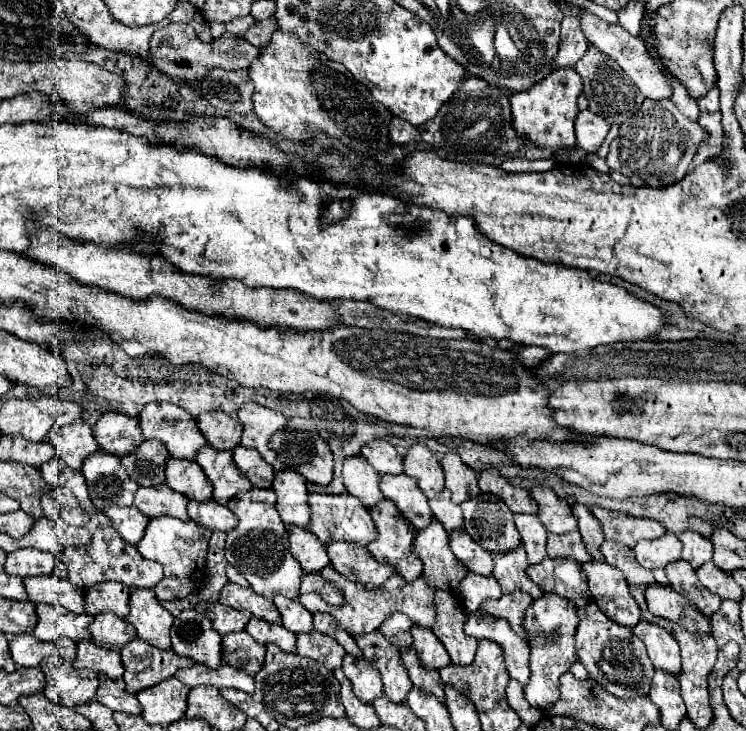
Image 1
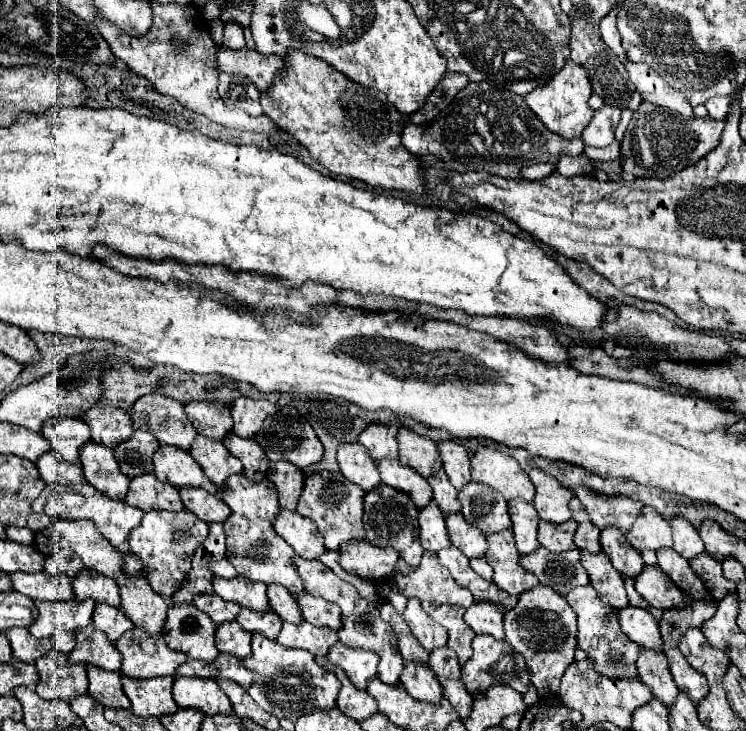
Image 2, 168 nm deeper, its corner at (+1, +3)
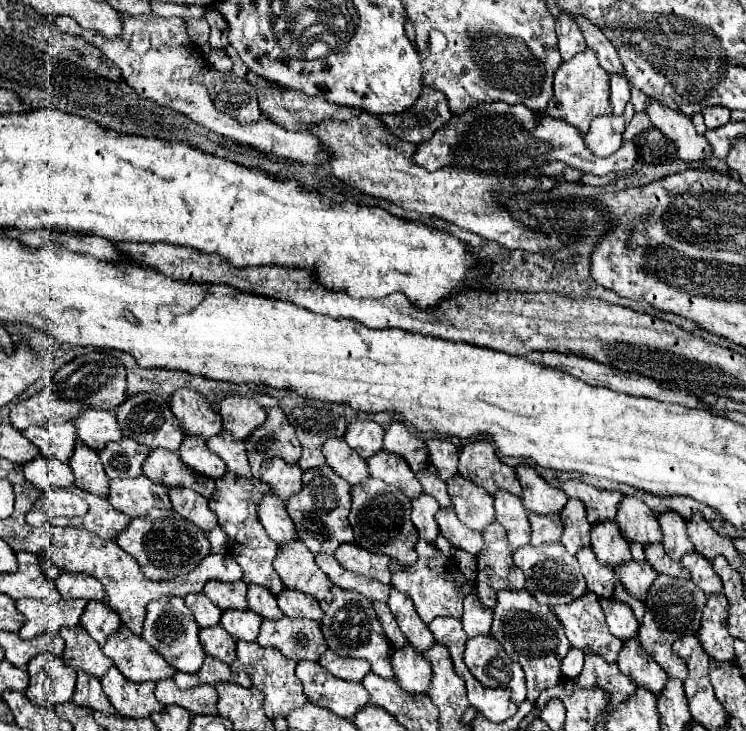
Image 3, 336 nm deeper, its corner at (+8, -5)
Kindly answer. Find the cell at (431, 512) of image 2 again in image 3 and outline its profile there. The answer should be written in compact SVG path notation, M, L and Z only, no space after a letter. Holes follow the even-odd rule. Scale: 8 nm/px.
M422 494L418 496L416 500L412 500L412 522L418 530L418 536L422 540L428 540L434 544L434 540L438 538L440 530L438 530L438 524L434 520L434 514L438 512L438 504L432 496L428 494Z

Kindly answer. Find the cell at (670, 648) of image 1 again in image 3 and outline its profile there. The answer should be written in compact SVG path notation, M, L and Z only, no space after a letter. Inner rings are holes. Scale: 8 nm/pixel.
M600 600L600 604L606 614L606 624L616 638L620 638L620 640L638 638L638 620L624 602Z

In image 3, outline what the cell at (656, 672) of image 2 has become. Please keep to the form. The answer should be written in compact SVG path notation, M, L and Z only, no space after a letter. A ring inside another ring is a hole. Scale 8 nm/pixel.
M640 640L624 642L624 648L618 656L618 668L620 668L620 672L624 672L632 680L636 680L638 686L648 688L654 694L664 690L664 684L668 682L666 672L656 664L656 660L652 660L652 656L648 656L642 650Z

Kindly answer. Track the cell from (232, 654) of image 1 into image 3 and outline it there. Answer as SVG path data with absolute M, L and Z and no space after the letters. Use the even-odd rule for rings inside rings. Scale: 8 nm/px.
M216 626L200 630L200 642L208 656L214 656L226 664L232 664L232 660L236 660L236 640L224 632L224 628Z

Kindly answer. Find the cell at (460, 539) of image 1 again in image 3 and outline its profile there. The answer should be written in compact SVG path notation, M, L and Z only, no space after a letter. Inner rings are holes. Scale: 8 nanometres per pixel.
M452 506L450 508L440 508L436 512L436 522L440 526L440 532L444 538L448 538L448 542L458 548L458 550L464 550L464 552L470 552L470 554L478 554L482 550L482 534L476 532L476 530L470 530L466 524L462 524L458 518L456 518L456 512L452 512Z

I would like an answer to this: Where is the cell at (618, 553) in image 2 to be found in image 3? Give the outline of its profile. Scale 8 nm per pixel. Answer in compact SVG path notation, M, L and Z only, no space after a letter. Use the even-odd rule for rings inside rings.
M604 522L592 526L592 552L600 560L600 564L608 568L616 568L618 564L626 564L632 554L628 542L622 538L620 528L614 522Z

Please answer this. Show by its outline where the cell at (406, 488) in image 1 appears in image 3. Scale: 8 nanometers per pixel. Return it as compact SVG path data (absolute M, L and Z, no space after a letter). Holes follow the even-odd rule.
M382 450L376 456L370 456L366 460L366 464L368 464L372 478L380 478L386 484L400 488L410 500L414 500L416 496L422 494L420 482L416 480L414 472L408 468L404 458L400 458L396 454L388 454Z

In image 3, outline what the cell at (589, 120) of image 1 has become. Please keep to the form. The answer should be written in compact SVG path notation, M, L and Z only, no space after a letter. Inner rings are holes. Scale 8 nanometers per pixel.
M598 116L592 122L592 130L584 136L584 144L594 156L610 156L622 146L624 118L622 116Z

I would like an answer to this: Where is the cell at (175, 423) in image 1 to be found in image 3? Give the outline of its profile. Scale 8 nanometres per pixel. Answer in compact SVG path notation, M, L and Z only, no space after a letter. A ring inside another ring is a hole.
M142 392L142 394L126 398L124 404L120 404L116 408L116 418L118 418L118 424L120 424L124 436L128 436L148 448L166 448L166 450L178 452L178 448L182 444L184 430L180 428L176 416L172 416L168 402L158 394Z

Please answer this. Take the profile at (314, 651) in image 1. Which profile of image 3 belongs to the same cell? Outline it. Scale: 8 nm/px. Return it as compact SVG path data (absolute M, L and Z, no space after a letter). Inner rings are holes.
M282 618L264 620L258 644L272 646L292 660L318 660L326 652L326 640L320 624L306 618Z

